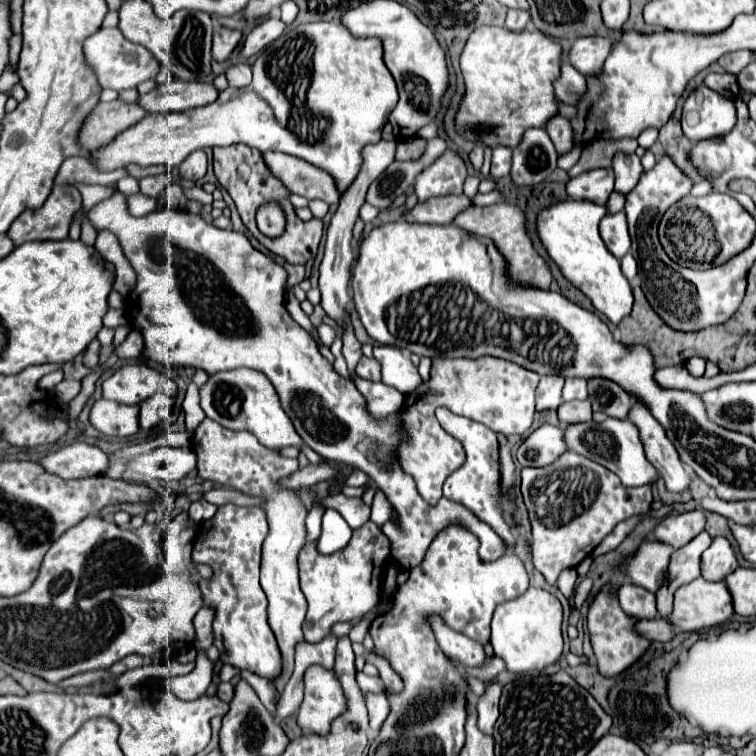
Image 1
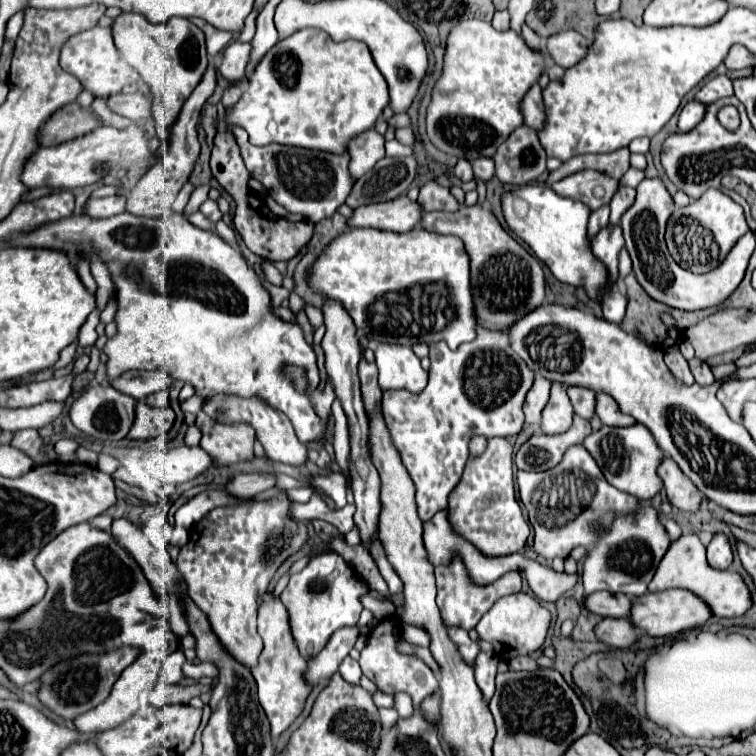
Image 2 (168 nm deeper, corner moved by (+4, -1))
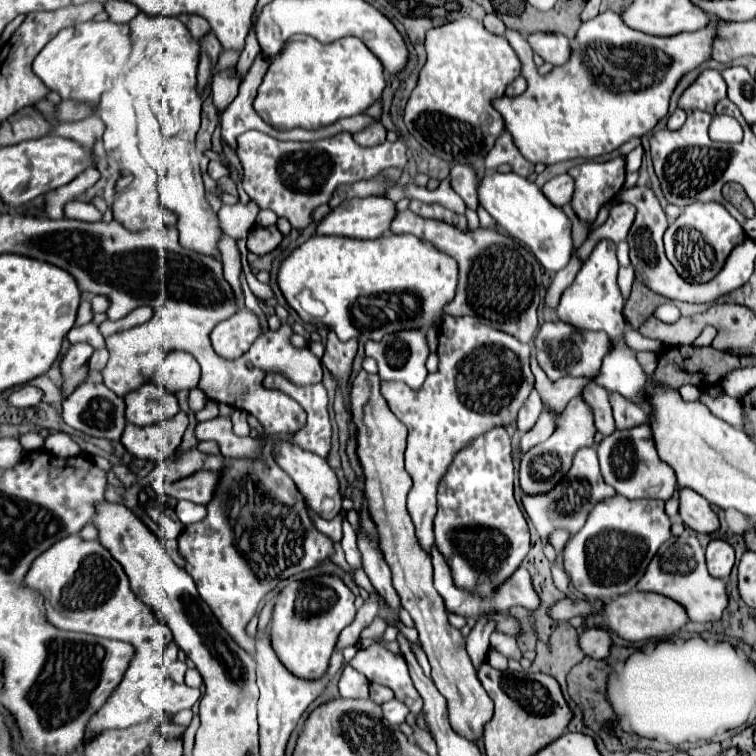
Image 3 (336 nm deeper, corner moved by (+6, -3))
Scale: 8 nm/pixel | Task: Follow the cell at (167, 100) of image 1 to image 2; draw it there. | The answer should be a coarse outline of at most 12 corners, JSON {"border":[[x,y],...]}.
{"border":[[110,96],[106,106],[130,120],[150,120],[148,96]]}

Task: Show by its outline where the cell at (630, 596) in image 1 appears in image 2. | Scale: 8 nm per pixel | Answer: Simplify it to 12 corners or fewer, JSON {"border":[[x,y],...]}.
{"border":[[594,592],[584,608],[602,618],[628,618],[630,598]]}

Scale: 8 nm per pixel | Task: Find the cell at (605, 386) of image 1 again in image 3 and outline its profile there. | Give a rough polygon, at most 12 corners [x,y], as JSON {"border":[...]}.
{"border":[[610,392],[616,430],[648,422],[646,410]]}

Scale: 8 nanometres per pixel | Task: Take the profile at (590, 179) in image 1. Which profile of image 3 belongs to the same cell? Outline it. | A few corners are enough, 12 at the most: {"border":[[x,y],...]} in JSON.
{"border":[[554,176],[542,192],[552,204],[570,204],[574,178]]}

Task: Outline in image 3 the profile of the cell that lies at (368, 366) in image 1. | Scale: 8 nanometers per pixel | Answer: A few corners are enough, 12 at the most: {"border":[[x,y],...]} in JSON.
{"border":[[378,374],[350,390],[366,498],[394,588],[414,620],[458,736],[492,700],[432,582],[406,510],[406,426]]}

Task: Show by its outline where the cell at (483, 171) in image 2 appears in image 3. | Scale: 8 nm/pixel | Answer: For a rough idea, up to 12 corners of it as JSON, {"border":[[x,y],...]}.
{"border":[[454,166],[452,188],[478,208],[478,174],[470,166]]}

